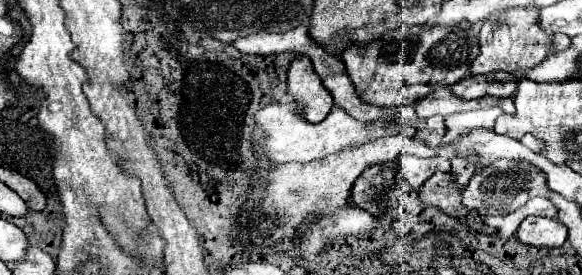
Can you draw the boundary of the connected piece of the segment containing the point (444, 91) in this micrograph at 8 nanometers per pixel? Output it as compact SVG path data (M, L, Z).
M441 88L441 90L435 90L435 92L419 98L415 112L417 112L419 118L429 118L429 116L435 116L435 114L447 116L447 114L453 114L453 112L475 110L475 108L485 108L485 106L499 106L505 114L515 114L515 106L513 106L511 98L483 96L483 98L477 98L477 100L463 100L449 88Z

